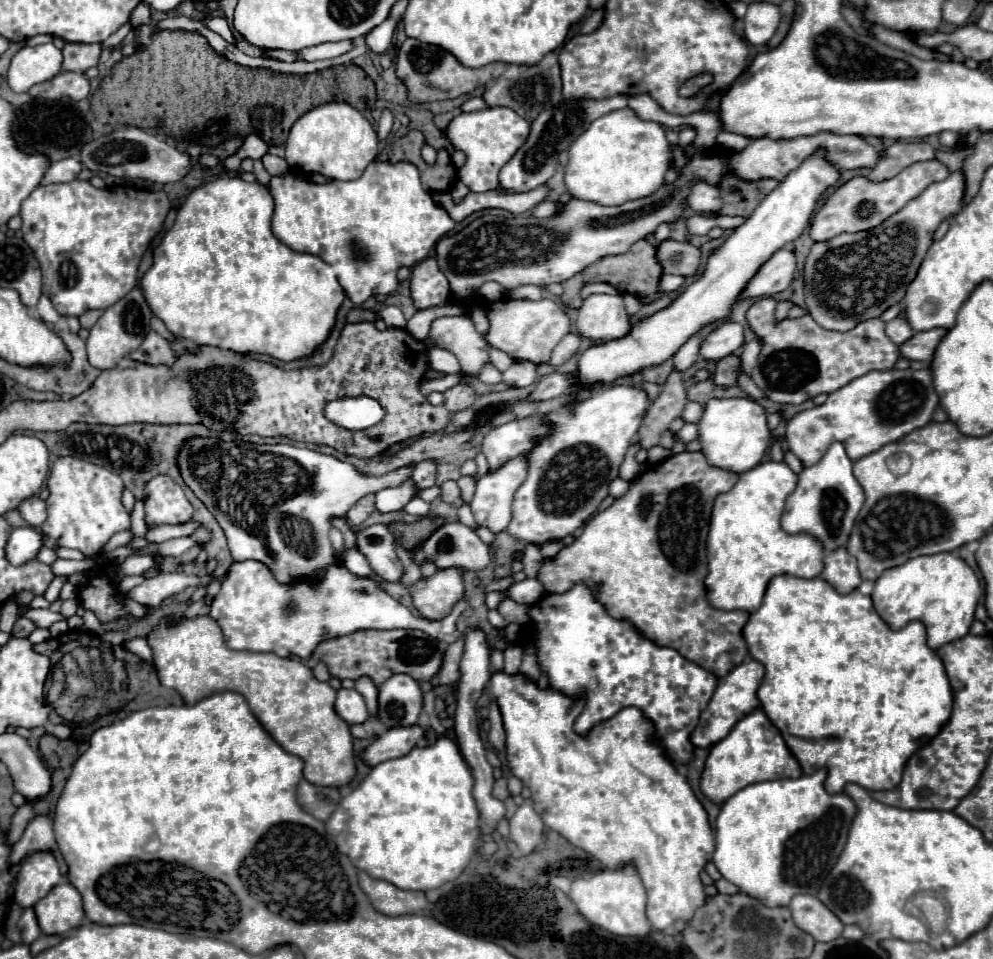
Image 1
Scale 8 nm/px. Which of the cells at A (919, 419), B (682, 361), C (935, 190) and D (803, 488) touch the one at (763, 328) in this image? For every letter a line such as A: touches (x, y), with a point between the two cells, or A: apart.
A: touches (861, 376)
B: apart
C: touches (838, 330)
D: apart

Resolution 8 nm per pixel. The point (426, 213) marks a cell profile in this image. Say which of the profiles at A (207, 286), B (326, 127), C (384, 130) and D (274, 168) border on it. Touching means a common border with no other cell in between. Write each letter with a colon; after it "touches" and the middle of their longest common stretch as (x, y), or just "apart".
A: touches (299, 251)
B: touches (358, 176)
C: apart
D: touches (282, 174)

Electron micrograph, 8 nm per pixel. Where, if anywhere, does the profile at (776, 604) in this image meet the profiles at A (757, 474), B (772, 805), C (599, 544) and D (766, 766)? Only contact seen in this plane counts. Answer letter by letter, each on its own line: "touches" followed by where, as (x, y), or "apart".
A: touches (779, 575)
B: touches (825, 780)
C: touches (744, 636)
D: touches (783, 738)

